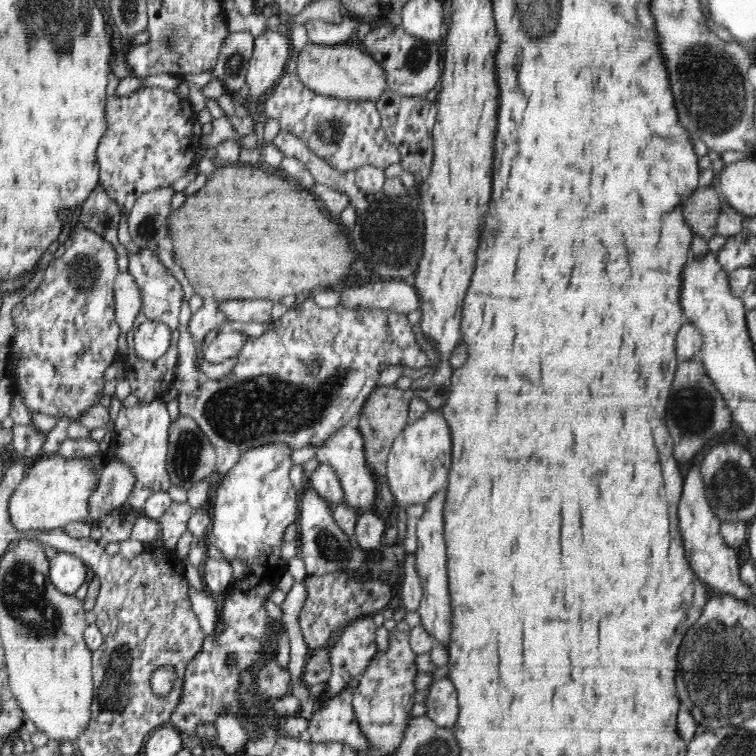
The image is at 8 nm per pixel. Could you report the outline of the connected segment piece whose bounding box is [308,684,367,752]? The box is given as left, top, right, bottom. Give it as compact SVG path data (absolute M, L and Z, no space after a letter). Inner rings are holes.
M353 684L345 687L336 698L314 708L308 733L312 741L332 741L347 744L356 752L367 747L360 725L353 711Z

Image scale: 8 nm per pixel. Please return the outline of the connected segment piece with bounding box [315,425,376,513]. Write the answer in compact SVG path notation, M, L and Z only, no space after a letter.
M356 425L346 426L327 442L324 442L324 445L316 450L315 457L320 463L329 464L334 468L343 490L343 499L350 508L357 510L359 513L374 509L376 481L372 477L372 469L367 466L364 441Z

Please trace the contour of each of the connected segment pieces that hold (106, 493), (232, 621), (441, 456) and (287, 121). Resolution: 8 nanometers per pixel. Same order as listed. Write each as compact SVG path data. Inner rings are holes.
M112 460L100 470L97 487L89 496L88 521L94 526L111 513L120 508L133 489L135 478L127 464L119 460Z
M279 443L272 445L258 446L256 449L248 450L248 453L242 454L238 462L224 475L216 490L216 499L214 500L214 510L212 512L213 522L212 530L208 534L210 545L214 545L224 556L224 560L240 560L246 564L246 576L232 586L232 592L226 592L222 600L222 624L224 630L222 634L214 632L212 636L206 636L201 644L201 650L198 651L187 664L185 674L183 675L182 698L175 706L170 715L169 722L181 734L196 735L196 730L202 724L214 724L218 714L222 710L228 710L240 720L244 726L246 734L250 740L262 738L262 726L258 726L246 708L246 700L240 698L240 674L249 666L260 664L268 652L272 652L272 618L268 615L264 607L264 600L271 598L272 592L277 590L278 582L282 576L287 573L287 562L282 559L282 546L284 543L284 532L290 524L297 523L300 514L300 494L290 481L290 468L292 460L290 455L292 448ZM228 654L234 654L235 663L230 665L226 662Z
M428 410L416 422L409 422L396 437L387 458L387 485L400 506L425 504L447 488L451 464L451 434L448 423L438 410Z
M296 71L292 72L292 74L284 74L284 76L281 78L281 80L278 82L277 86L268 94L265 96L262 106L260 108L260 112L264 114L267 118L274 118L278 123L280 123L280 128L282 132L290 132L291 134L294 134L297 138L300 138L318 157L323 158L334 170L337 170L337 172L345 173L349 176L355 171L358 170L361 166L364 165L372 165L375 167L382 167L385 169L387 166L390 166L390 164L396 164L397 162L401 162L400 160L400 152L398 151L398 148L396 146L393 146L386 137L385 131L383 130L382 123L381 123L381 117L379 116L378 108L376 107L376 103L374 101L364 101L364 102L346 102L342 101L340 99L336 99L335 97L326 97L320 94L317 94L316 92L309 90L300 80L299 80L299 74L297 74Z

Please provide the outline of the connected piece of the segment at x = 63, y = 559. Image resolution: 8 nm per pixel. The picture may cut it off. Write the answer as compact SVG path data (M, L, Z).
M59 551L49 562L49 576L52 585L60 593L75 595L79 588L86 583L87 566L74 554Z

